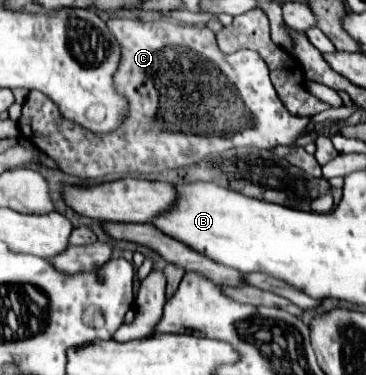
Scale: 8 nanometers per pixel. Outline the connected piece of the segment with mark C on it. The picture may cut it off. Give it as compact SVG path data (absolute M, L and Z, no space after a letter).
M109 19L107 25L123 47L123 63L119 65L115 83L119 85L119 93L127 95L131 103L131 115L119 131L113 131L111 135L83 131L77 123L63 119L55 103L39 91L31 91L23 103L23 115L19 119L21 135L55 159L59 169L69 175L81 179L99 179L113 173L149 175L199 163L213 153L227 151L229 147L249 145L257 149L273 149L277 145L291 145L311 121L309 117L295 117L285 109L259 53L245 49L233 55L223 55L215 43L215 33L207 27L189 27L169 21L145 23L135 19Z

